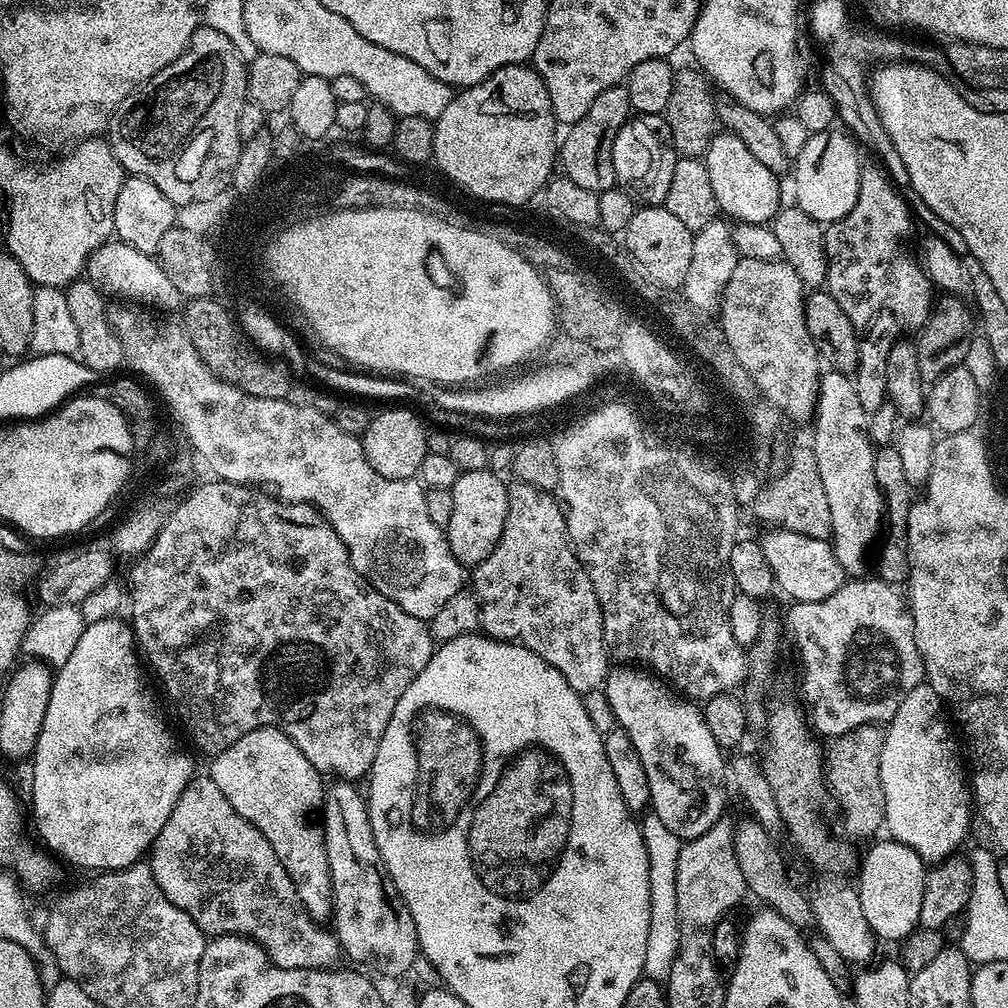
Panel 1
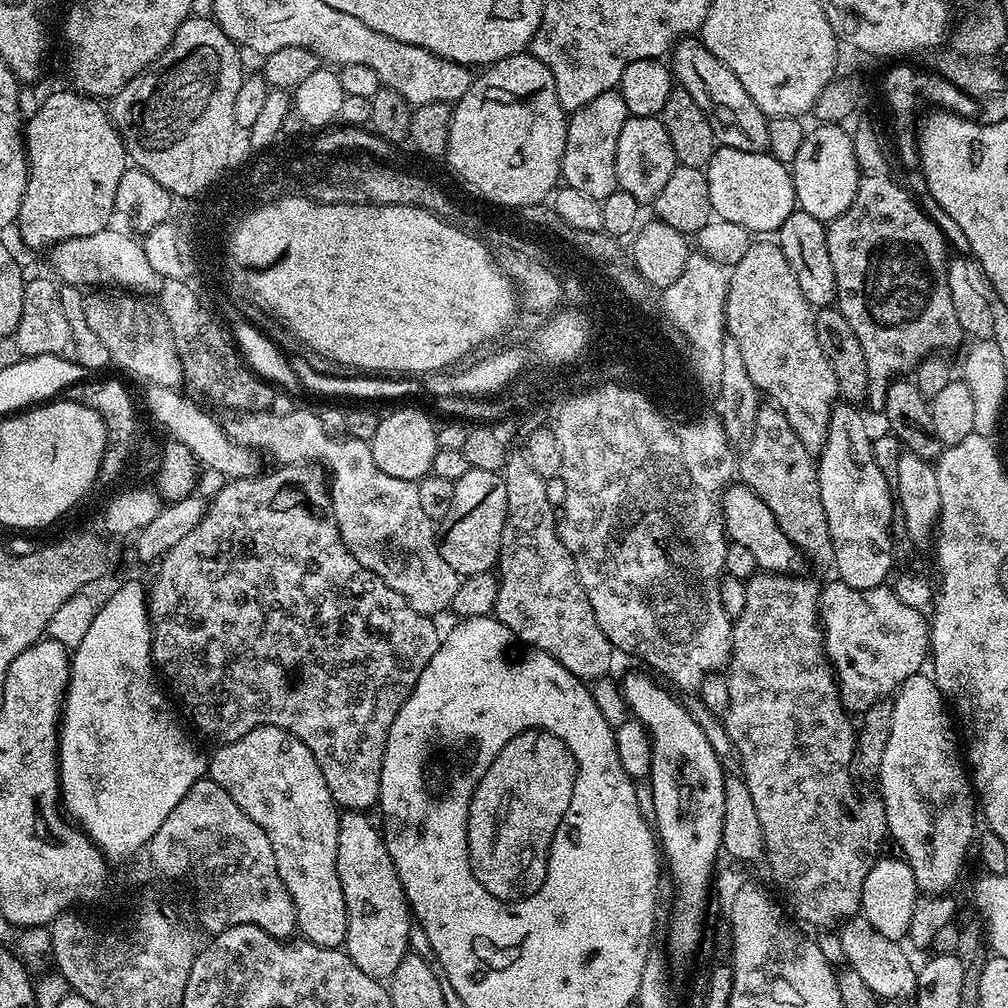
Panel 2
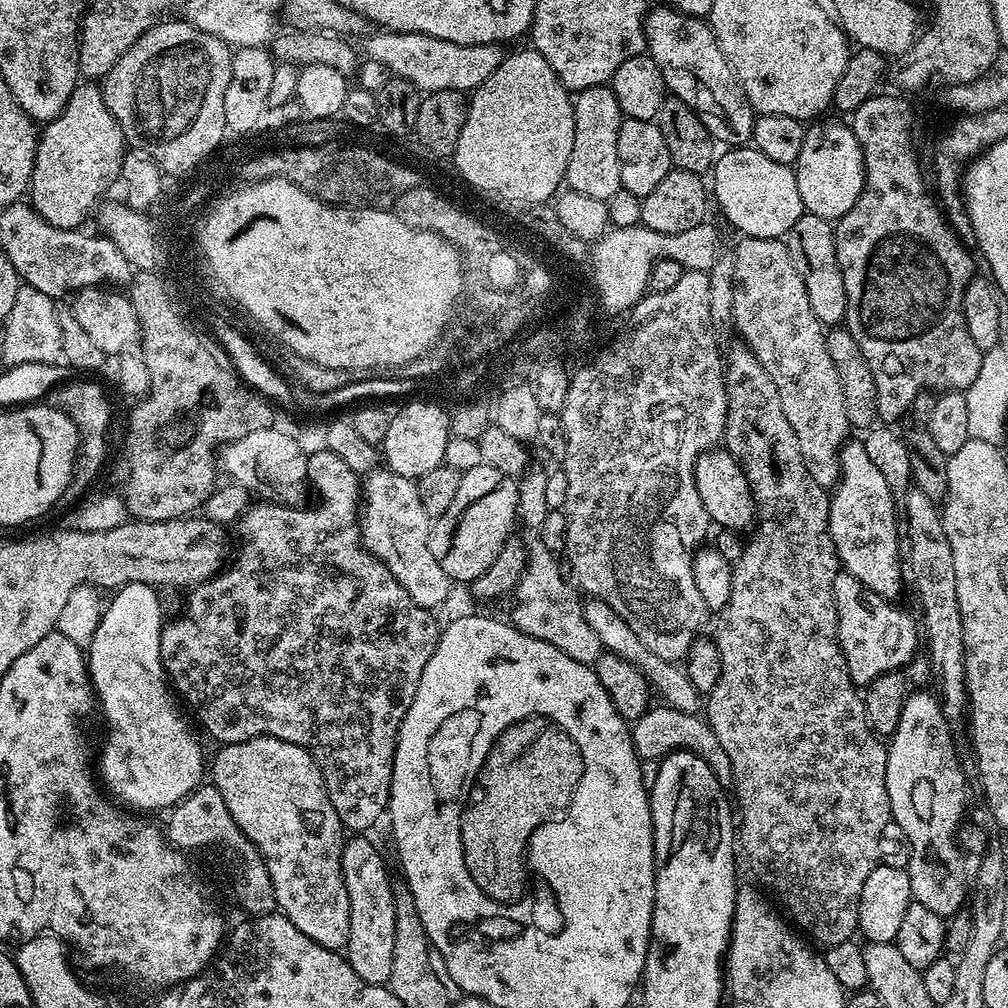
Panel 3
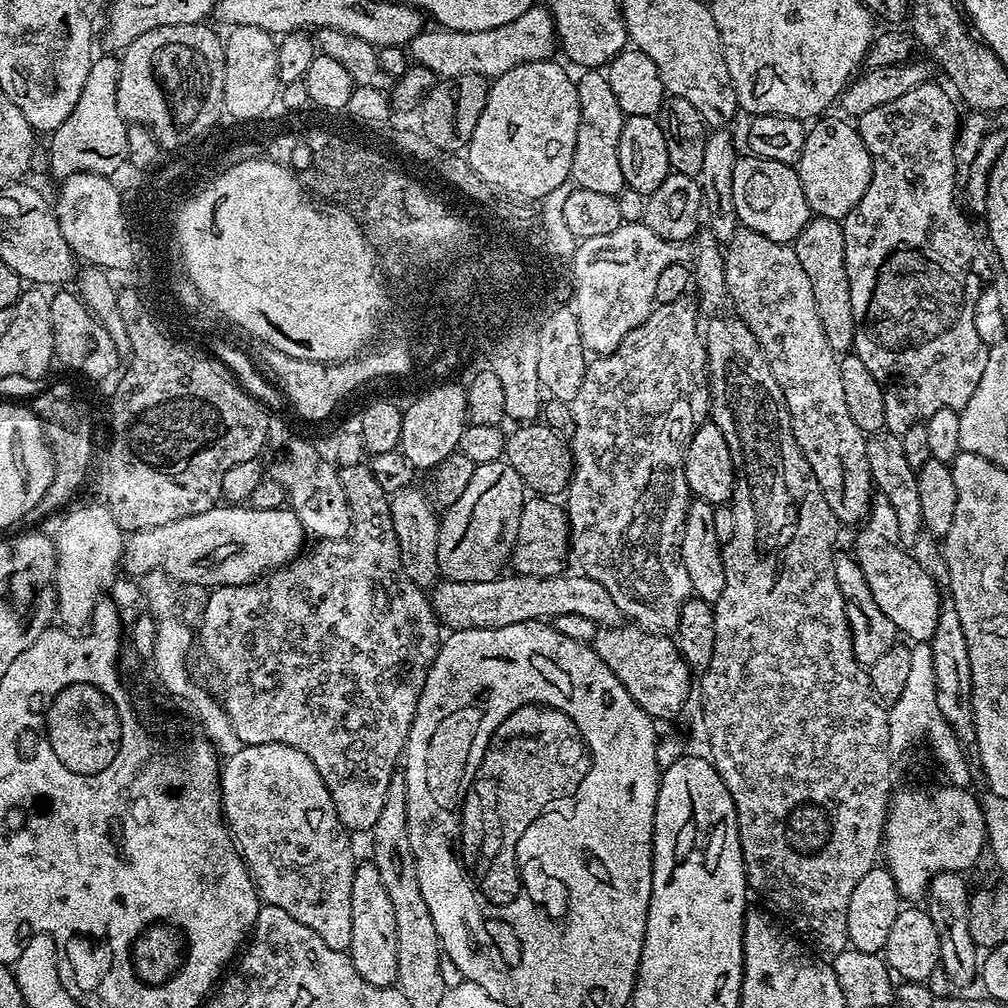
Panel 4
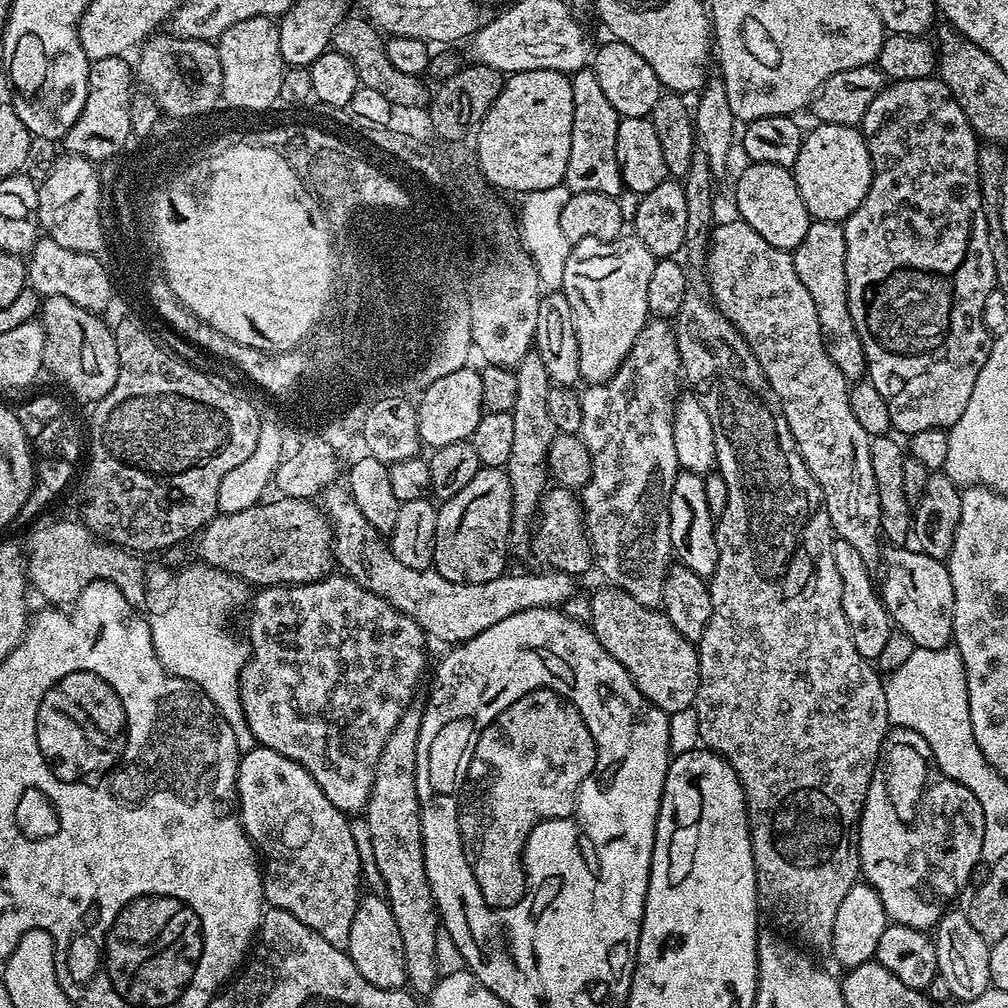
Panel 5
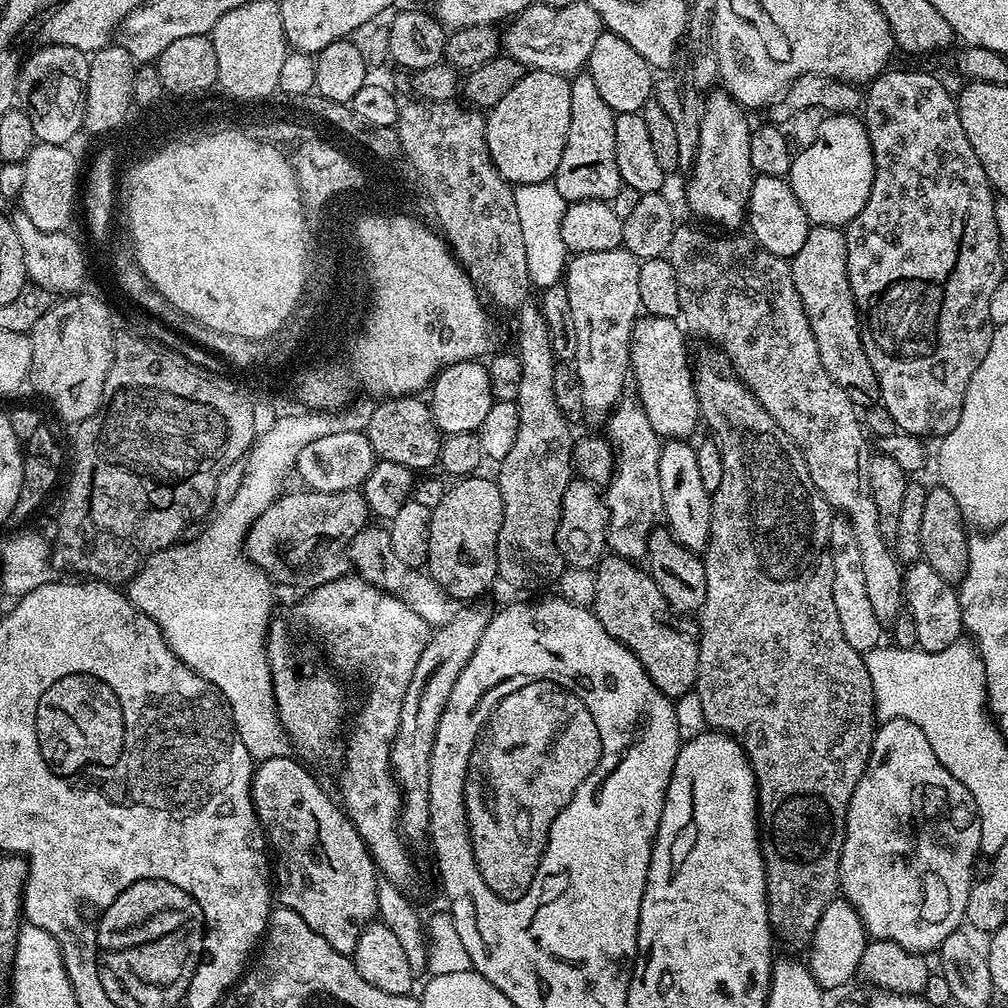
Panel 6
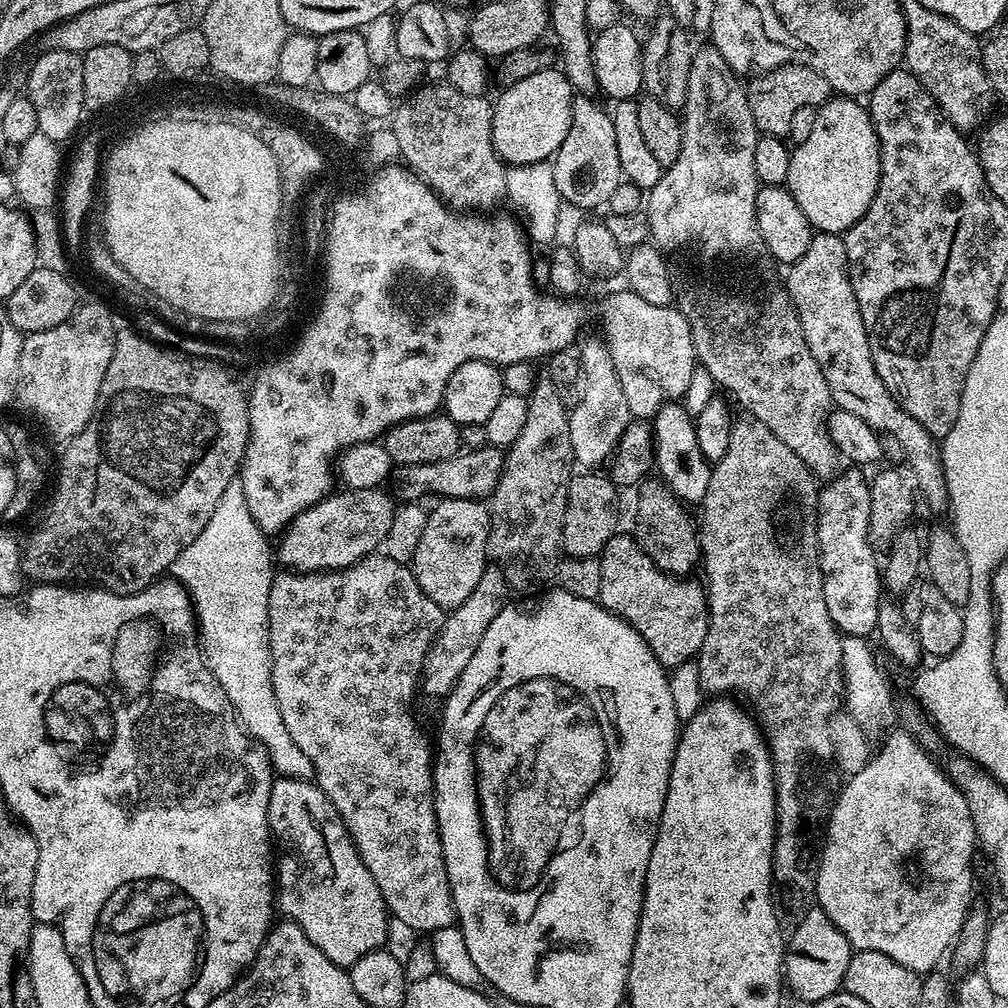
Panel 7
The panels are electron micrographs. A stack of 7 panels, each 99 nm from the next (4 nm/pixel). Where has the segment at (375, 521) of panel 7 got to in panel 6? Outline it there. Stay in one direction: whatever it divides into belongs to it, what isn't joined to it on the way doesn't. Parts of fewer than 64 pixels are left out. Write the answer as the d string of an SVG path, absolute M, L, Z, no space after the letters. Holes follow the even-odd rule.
M360 490L338 493L301 491L292 492L289 496L281 495L269 508L262 510L248 531L246 551L249 558L277 585L289 584L292 588L307 590L334 582L339 576L349 575L348 545L369 523L370 513Z

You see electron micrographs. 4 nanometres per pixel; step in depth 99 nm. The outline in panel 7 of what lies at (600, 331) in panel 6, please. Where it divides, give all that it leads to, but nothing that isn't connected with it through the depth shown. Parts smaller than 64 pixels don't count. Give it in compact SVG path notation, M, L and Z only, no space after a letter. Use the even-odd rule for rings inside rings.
M600 338L582 344L579 345L578 355L584 375L584 393L567 415L575 463L585 464L588 467L585 469L592 470L595 469L592 468L595 464L600 464L603 460L605 463L612 456L634 417L630 414L630 406L626 406L626 394L622 394L622 382L618 382L614 358L610 358L607 344Z

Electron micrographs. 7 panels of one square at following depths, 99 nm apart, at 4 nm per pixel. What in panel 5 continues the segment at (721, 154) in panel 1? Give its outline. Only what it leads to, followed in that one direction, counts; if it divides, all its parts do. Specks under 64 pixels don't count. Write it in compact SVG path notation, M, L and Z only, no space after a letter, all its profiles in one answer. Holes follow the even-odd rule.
M749 163L742 174L735 177L736 208L739 219L746 221L770 246L795 250L806 238L806 230L810 217L806 210L806 202L802 202L802 194L798 194L796 179L791 171L773 164Z

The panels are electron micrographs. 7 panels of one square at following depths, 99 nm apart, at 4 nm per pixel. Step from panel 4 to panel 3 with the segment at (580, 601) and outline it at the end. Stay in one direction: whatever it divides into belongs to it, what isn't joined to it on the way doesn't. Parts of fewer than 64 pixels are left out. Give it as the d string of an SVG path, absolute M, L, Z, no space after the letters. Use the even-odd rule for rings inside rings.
M595 598L589 599L584 604L584 613L594 630L594 634L598 634L601 645L607 651L613 652L616 656L621 656L626 662L633 664L648 680L651 691L655 695L657 692L664 699L661 701L665 705L683 712L693 712L696 714L701 711L702 694L698 690L694 690L694 682L690 682L690 678L683 666L675 660L658 658L658 654L646 650L646 646L642 646L642 638L638 638L638 634L634 634L634 630L630 630L630 626L626 626L624 619L606 602Z

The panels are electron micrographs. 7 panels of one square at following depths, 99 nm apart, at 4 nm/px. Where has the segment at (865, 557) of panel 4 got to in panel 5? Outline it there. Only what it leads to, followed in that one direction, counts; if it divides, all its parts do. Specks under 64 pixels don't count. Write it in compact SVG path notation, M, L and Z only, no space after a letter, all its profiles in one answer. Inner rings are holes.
M888 546L883 549L882 552L882 573L884 577L879 577L878 580L878 591L880 598L883 600L886 610L890 614L893 625L903 635L907 636L909 640L914 641L917 648L925 648L926 650L942 650L943 648L949 647L953 643L952 639L952 627L954 626L954 582L950 582L950 574L948 573L948 565L943 560L935 560L930 558L925 552L921 552L912 546Z

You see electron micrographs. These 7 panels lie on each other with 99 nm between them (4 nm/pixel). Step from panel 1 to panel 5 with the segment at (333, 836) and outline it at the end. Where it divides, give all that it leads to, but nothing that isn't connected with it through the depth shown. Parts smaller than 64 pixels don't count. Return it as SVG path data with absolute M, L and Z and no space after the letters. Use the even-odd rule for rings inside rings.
M361 895L358 910L354 910L354 923L350 925L346 951L354 966L358 966L358 974L362 974L370 986L403 989L407 985L406 950L402 950L402 934L398 934L398 922L394 922L394 914L383 895Z

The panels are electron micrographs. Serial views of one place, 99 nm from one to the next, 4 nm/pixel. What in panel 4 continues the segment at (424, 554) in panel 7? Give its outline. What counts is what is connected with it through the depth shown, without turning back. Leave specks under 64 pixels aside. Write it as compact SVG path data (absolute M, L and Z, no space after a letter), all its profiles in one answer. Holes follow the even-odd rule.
M503 459L476 465L470 486L466 486L466 491L458 497L454 506L443 509L438 520L440 576L454 582L490 582L497 579L509 563L525 499L524 480L512 465Z

